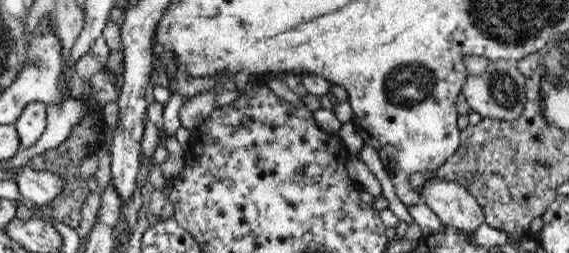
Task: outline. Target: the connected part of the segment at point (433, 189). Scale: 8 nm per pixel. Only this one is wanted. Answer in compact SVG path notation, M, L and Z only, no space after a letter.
M431 174L419 188L420 198L447 227L473 232L485 222L485 213L475 197L456 182L437 180Z

